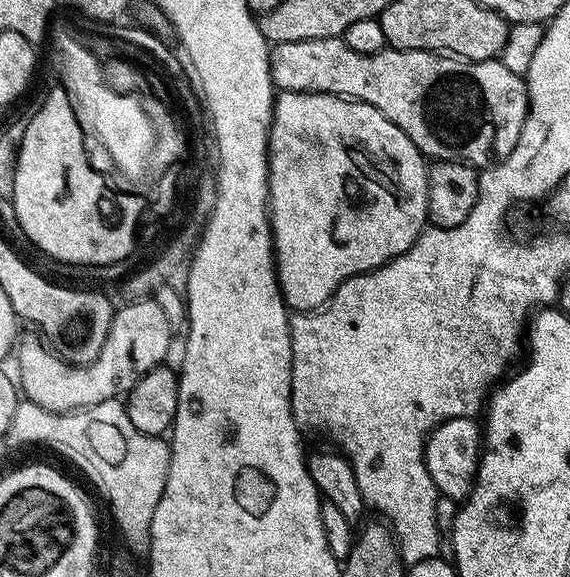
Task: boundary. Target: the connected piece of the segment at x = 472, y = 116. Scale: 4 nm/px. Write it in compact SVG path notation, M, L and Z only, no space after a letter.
M344 37L324 38L323 40L295 40L291 44L279 44L273 46L269 55L269 74L273 77L274 87L281 92L311 92L312 94L337 94L340 98L352 98L355 102L371 104L391 124L398 126L407 137L419 148L426 159L437 162L464 162L465 165L474 168L488 168L495 162L501 162L512 152L519 136L523 132L525 117L529 114L529 89L525 87L525 79L520 74L511 72L500 60L488 58L482 62L466 62L465 59L456 56L446 56L441 52L431 50L395 50L386 48L377 54L360 54L351 52L347 48Z

